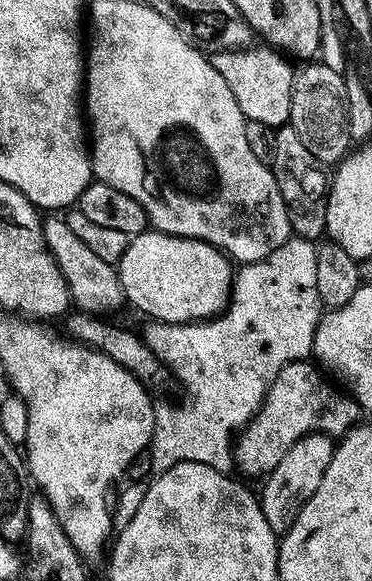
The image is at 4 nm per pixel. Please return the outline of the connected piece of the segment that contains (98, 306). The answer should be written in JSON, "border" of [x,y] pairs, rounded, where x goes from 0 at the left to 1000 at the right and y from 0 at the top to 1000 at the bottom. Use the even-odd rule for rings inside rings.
{"border":[[[124,373],[113,384],[121,423],[156,454],[185,492],[194,522],[210,535],[272,540],[333,518],[312,460],[250,434],[218,410],[210,410],[180,386],[177,377]]]}

